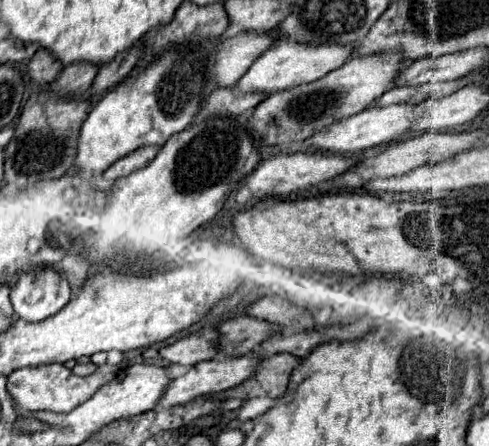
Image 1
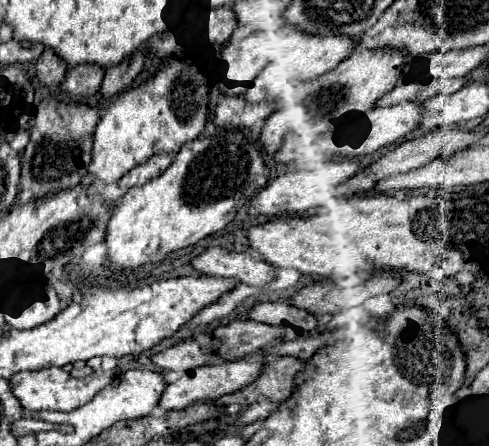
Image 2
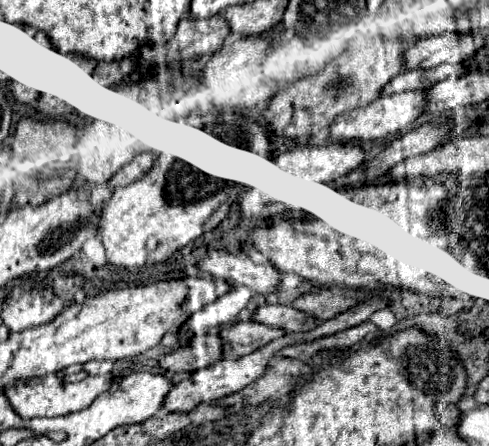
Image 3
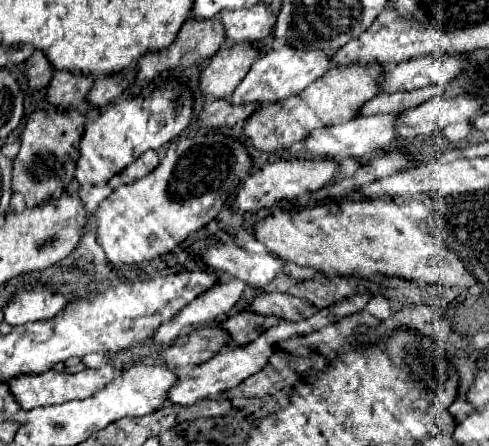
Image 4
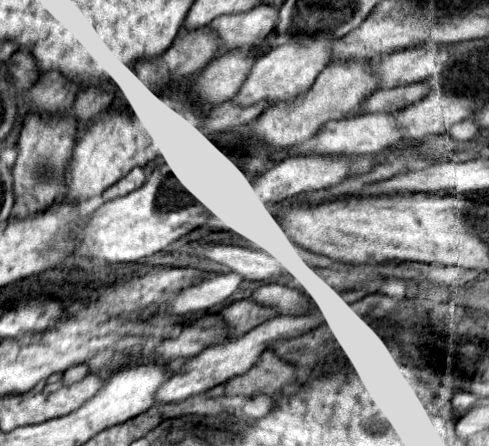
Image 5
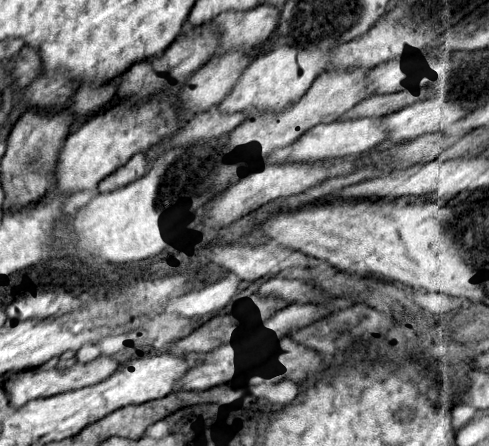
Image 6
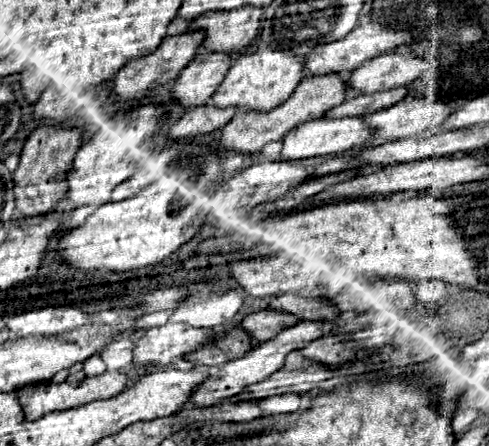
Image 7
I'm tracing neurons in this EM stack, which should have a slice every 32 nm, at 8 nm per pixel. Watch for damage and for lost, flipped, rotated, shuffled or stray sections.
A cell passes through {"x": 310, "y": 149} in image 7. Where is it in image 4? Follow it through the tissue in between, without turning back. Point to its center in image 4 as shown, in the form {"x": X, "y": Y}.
{"x": 362, "y": 135}

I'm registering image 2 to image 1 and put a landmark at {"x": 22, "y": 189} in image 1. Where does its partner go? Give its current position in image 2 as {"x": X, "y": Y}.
{"x": 38, "y": 194}

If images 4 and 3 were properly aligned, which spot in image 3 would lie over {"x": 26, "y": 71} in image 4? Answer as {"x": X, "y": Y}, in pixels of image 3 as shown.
{"x": 9, "y": 89}

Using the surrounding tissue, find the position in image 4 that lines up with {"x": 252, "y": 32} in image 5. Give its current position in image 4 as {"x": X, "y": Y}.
{"x": 250, "y": 32}

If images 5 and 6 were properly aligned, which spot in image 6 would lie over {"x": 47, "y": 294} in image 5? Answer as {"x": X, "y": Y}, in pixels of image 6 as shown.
{"x": 55, "y": 282}

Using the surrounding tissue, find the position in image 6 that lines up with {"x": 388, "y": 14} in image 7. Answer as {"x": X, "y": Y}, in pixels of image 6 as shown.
{"x": 403, "y": 16}

